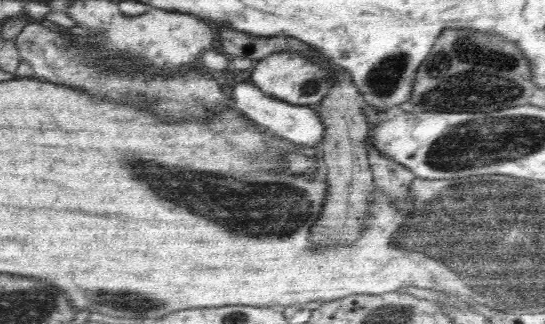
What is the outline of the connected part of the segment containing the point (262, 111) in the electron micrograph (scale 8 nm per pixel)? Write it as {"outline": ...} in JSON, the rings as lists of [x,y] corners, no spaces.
{"outline":[[[247,76],[241,78],[237,84],[233,82],[230,86],[236,108],[250,120],[271,130],[273,134],[277,134],[281,138],[287,138],[287,140],[291,140],[295,144],[301,144],[301,146],[318,146],[322,141],[324,126],[315,109],[308,106],[292,105],[283,100],[272,98],[261,89],[257,89],[257,85]]]}

